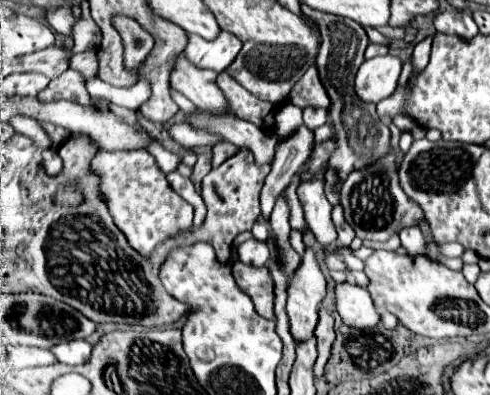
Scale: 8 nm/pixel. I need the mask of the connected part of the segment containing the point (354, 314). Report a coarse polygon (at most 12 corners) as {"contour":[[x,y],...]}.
{"contour":[[337,284],[337,312],[357,330],[371,330],[381,316],[369,292]]}

